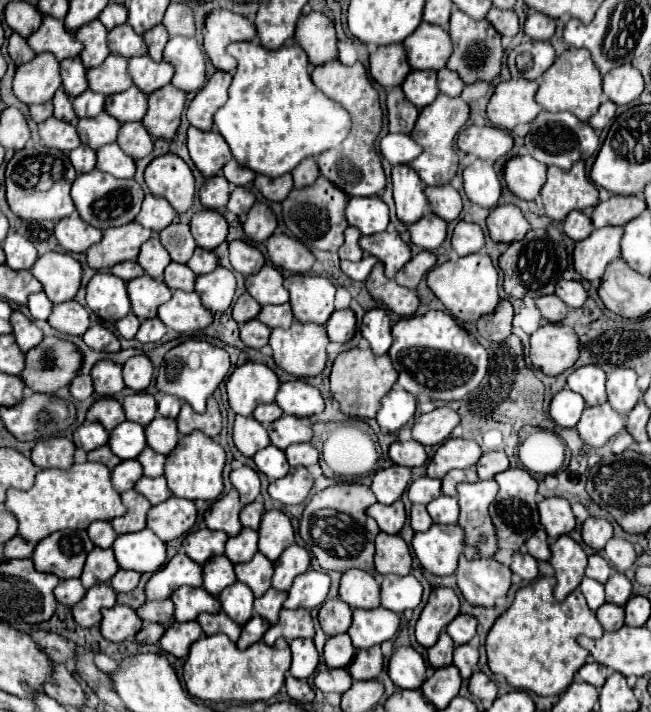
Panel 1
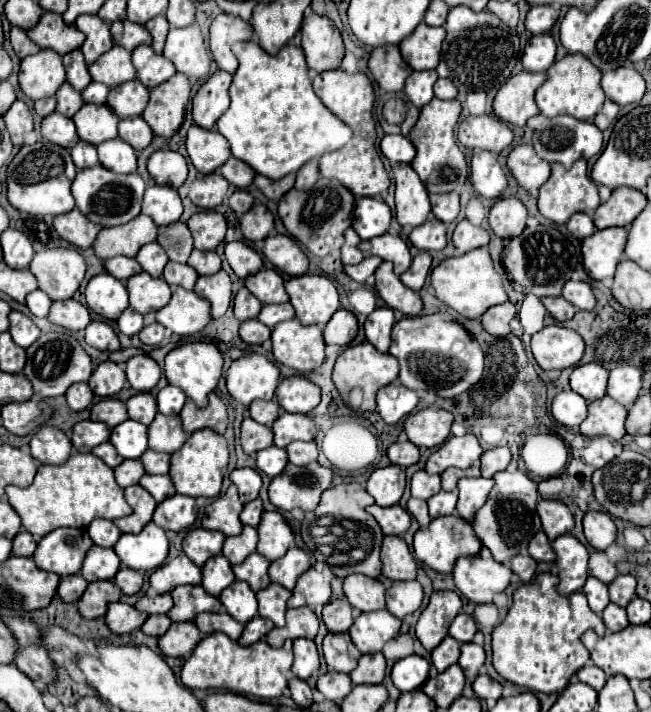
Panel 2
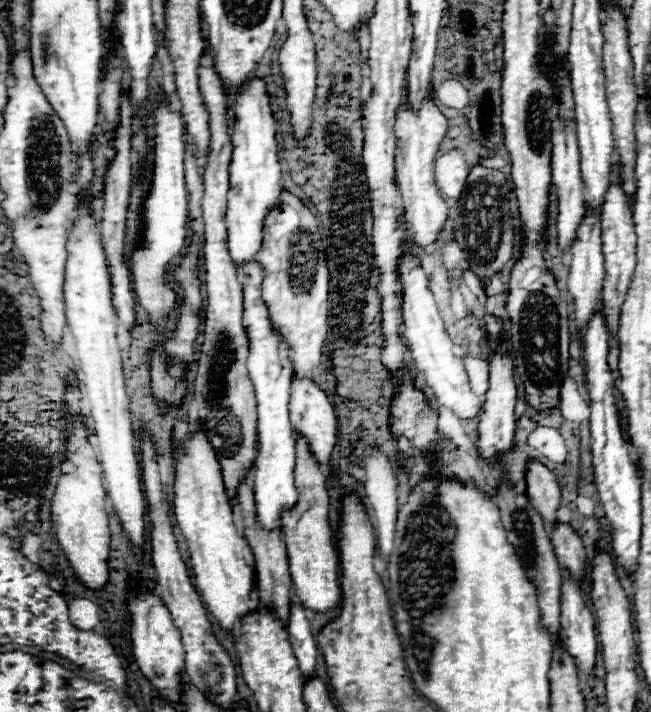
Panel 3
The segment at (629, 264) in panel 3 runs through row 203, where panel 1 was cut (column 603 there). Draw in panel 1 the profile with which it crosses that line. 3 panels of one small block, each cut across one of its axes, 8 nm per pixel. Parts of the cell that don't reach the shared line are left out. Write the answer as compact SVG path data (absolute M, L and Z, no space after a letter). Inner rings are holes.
M604 604L600 606L600 610L596 612L598 620L602 622L602 628L606 632L612 630L620 630L624 626L624 608L616 606L616 604Z

